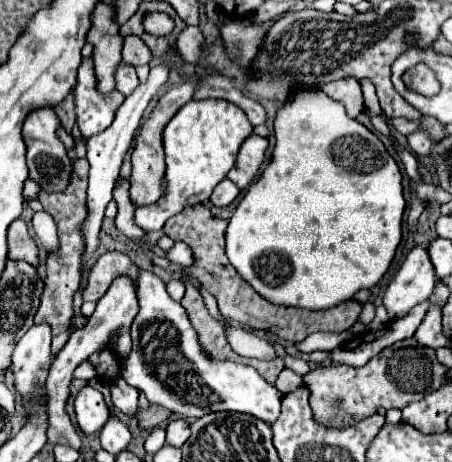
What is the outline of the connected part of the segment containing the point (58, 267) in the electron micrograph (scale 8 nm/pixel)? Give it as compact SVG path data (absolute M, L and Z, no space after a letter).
M78 159L72 165L70 173L70 183L64 191L58 193L46 193L40 191L38 201L42 207L54 217L56 227L58 227L58 249L48 255L46 267L48 267L48 277L44 279L44 295L40 309L34 317L34 323L46 323L52 329L52 353L56 355L68 341L68 321L74 315L72 309L72 295L76 293L80 285L80 269L82 269L82 253L86 249L86 239L82 235L82 225L88 217L88 207L86 207L86 189L88 189L88 163L86 159Z

